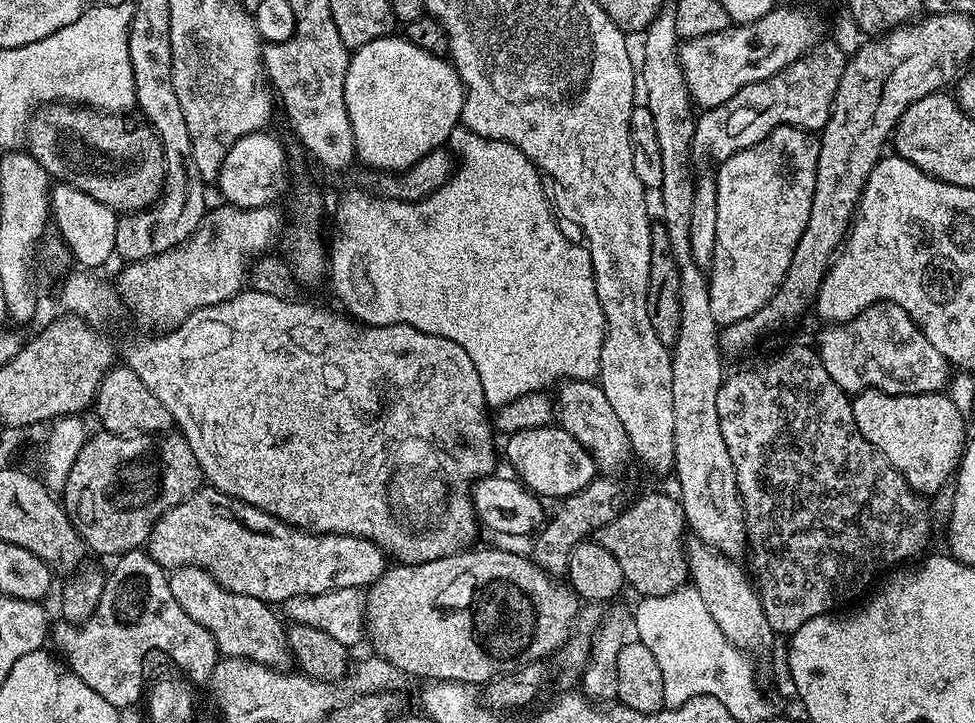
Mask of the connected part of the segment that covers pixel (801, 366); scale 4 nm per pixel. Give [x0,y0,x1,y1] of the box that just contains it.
[718,344,934,634]

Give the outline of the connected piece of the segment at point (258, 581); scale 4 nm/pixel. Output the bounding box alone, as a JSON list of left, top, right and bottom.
[146,486,390,606]

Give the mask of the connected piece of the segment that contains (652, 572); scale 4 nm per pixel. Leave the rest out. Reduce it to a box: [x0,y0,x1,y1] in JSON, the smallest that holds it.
[594,492,689,597]

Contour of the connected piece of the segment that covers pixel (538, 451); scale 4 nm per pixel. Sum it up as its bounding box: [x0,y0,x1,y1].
[503,426,598,498]

